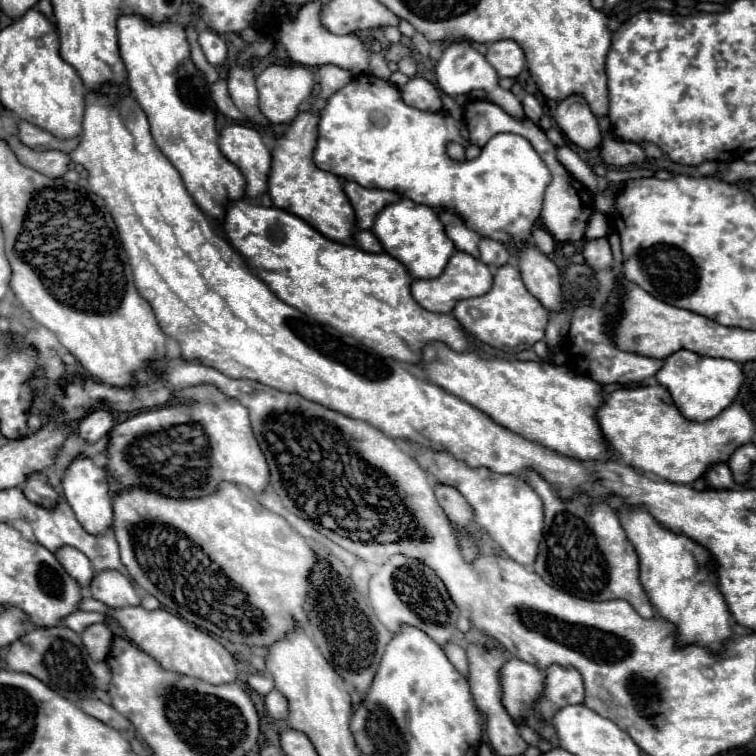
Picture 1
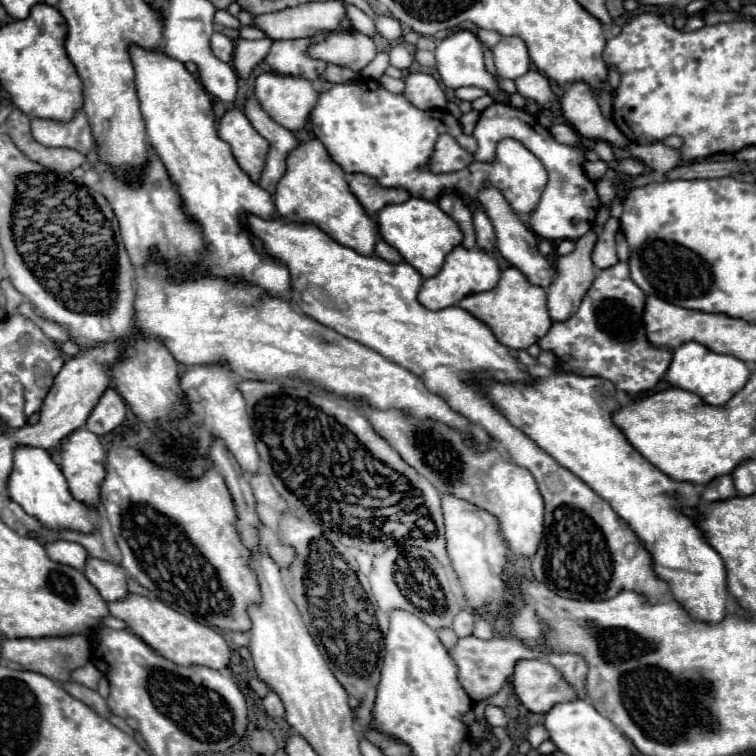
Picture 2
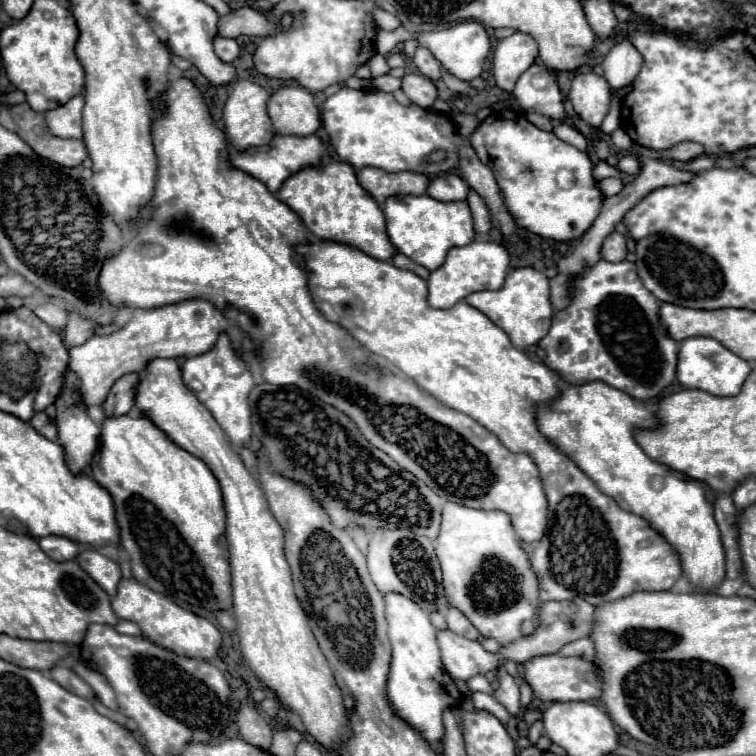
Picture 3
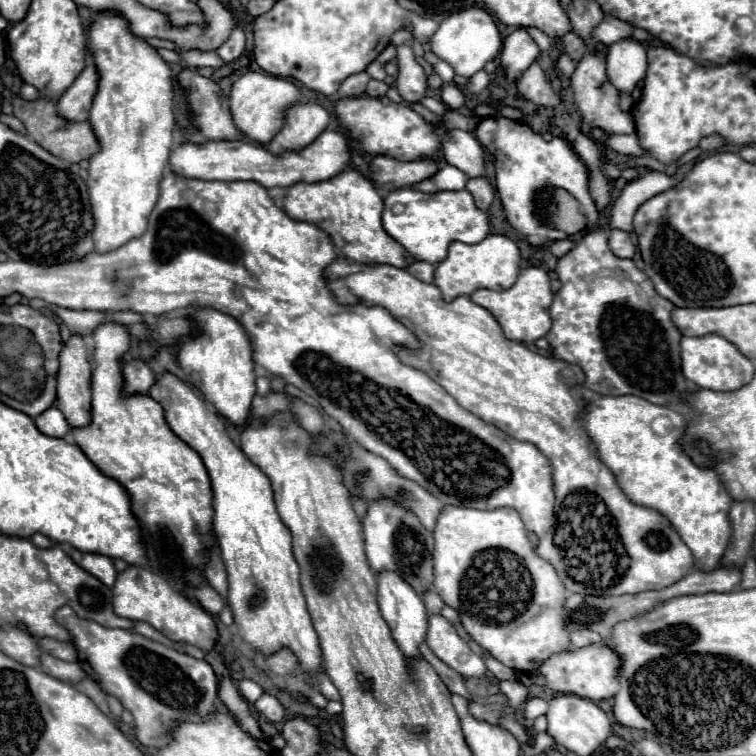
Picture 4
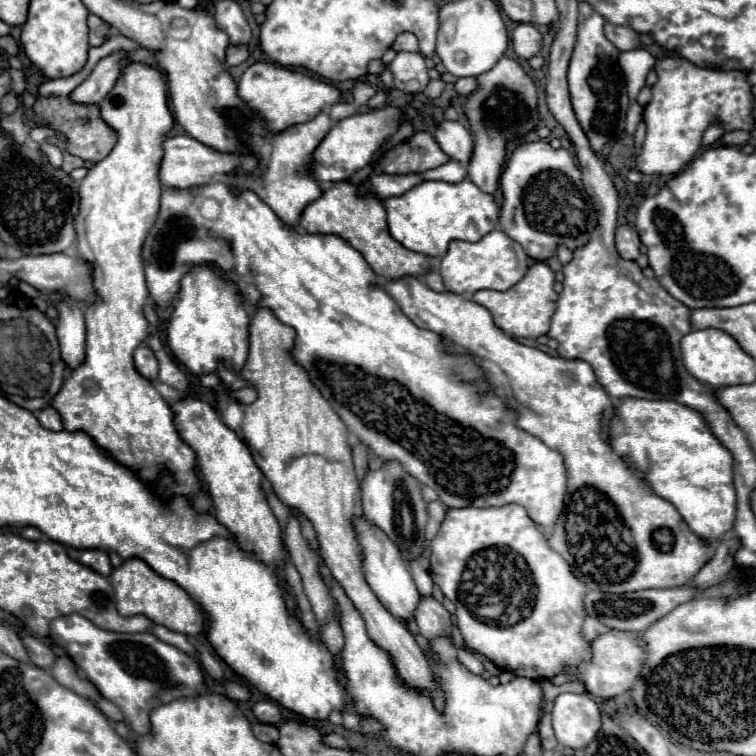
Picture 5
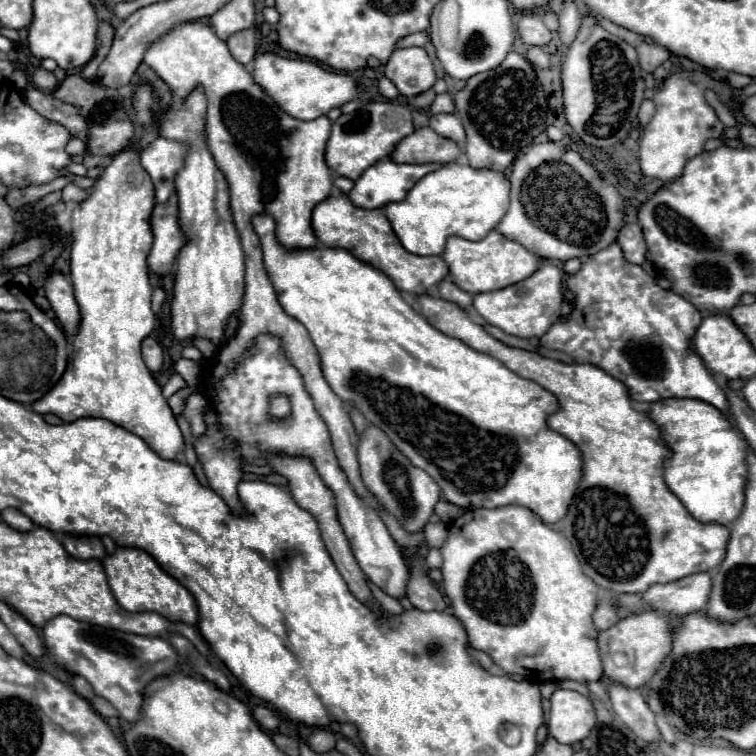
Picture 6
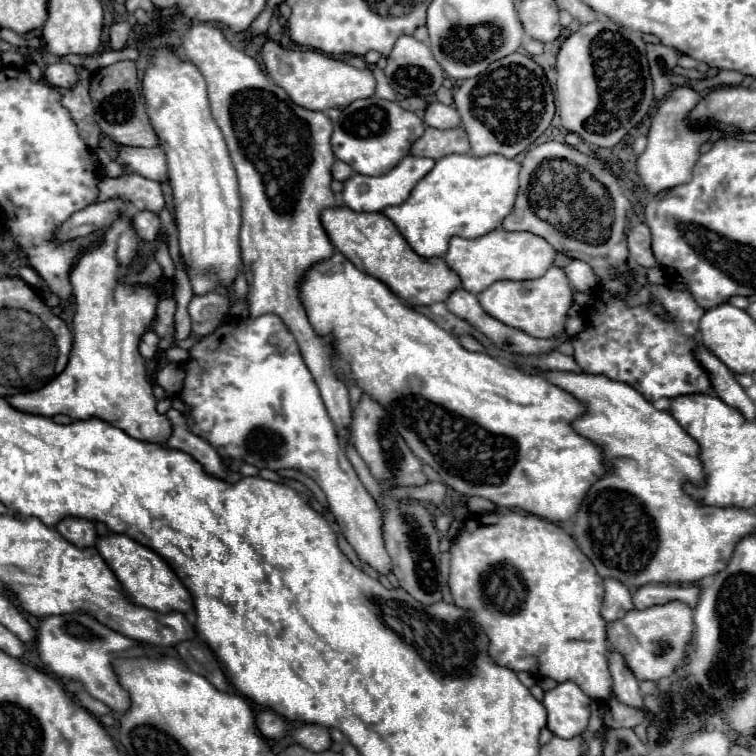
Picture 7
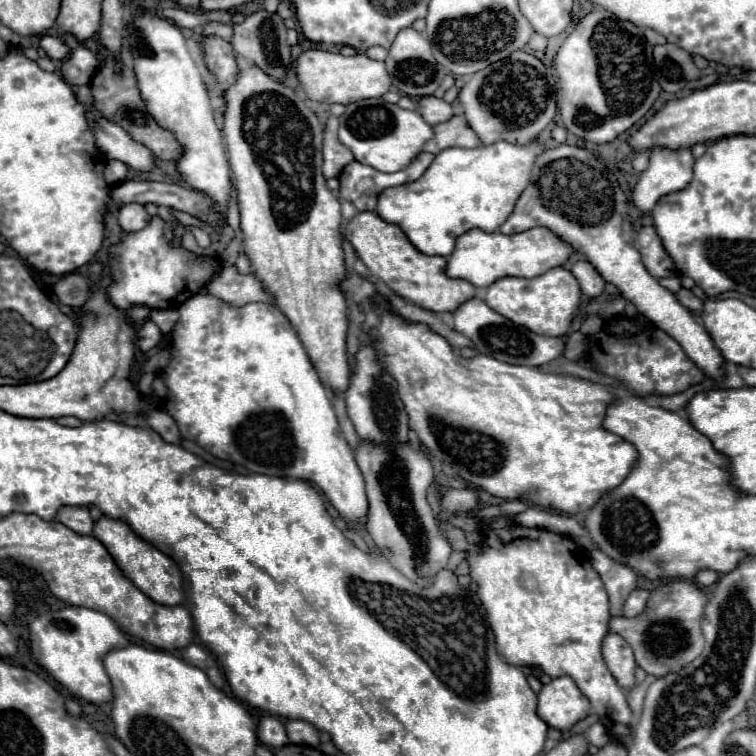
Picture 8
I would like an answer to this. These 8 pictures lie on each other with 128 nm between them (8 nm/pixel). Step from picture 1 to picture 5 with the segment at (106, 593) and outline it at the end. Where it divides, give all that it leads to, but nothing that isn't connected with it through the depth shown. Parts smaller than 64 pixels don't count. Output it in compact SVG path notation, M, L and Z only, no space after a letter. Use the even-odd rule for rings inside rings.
M68 548L70 558L74 558L76 562L82 562L90 568L94 568L96 572L100 572L102 576L108 576L112 566L110 566L110 558L104 550L78 550L78 548Z

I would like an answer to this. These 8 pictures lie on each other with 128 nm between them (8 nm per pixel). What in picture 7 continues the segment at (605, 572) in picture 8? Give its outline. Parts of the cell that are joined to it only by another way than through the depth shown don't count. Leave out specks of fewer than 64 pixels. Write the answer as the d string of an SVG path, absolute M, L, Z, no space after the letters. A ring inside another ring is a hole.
M606 578L604 588L606 588L606 596L604 596L604 606L602 606L602 616L606 622L618 620L634 608L632 592L624 582L616 578Z

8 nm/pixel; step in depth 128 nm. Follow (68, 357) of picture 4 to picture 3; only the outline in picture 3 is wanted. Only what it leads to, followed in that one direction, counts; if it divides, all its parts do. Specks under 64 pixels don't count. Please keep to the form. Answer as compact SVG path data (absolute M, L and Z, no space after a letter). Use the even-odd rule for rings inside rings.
M66 368L64 372L64 384L62 390L54 402L54 420L58 426L58 442L64 446L66 450L66 462L70 466L70 470L74 472L82 472L90 466L90 454L94 454L94 446L98 446L98 434L100 428L98 424L88 416L88 408L82 404L82 396L80 396L80 378Z

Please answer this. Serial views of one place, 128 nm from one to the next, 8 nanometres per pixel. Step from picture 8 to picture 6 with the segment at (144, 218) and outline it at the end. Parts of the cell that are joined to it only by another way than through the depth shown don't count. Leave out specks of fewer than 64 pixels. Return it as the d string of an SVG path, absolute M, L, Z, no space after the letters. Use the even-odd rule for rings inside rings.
M172 194L166 204L154 204L150 222L154 240L148 256L148 266L156 274L168 274L172 270L174 258L178 256L178 246L184 246L184 234L178 224L176 194Z

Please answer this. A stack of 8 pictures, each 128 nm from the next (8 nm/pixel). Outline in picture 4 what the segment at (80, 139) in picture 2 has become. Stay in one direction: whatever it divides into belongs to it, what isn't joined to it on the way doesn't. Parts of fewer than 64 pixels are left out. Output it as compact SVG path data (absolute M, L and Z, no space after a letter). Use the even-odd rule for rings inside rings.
M90 64L74 80L74 84L60 96L58 112L70 122L88 120L96 90L98 90L98 70L94 64Z

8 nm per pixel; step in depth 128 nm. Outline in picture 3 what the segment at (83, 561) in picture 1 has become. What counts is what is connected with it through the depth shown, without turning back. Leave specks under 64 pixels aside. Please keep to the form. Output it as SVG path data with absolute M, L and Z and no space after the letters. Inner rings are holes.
M46 536L46 538L40 538L38 544L46 554L50 554L50 558L58 562L74 560L78 556L78 544L62 536Z

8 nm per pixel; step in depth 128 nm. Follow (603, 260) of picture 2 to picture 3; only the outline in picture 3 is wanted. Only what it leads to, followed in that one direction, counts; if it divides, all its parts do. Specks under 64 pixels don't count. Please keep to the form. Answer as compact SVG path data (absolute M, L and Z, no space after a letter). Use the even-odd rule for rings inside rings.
M612 232L602 244L602 258L608 262L620 262L626 258L626 238L620 232Z

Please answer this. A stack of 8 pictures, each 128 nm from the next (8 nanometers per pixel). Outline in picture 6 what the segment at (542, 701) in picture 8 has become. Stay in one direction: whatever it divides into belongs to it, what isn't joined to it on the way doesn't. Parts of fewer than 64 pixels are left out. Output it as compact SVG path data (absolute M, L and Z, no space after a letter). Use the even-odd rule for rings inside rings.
M556 690L550 696L550 734L562 744L582 742L594 728L596 714L588 698L574 690Z

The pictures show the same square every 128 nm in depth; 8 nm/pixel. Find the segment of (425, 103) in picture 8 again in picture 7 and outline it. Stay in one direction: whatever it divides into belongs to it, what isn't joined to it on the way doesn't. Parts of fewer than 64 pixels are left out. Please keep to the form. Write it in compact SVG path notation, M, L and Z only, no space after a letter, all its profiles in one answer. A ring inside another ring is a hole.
M436 100L426 106L424 122L434 128L454 128L454 126L460 126L460 116L454 106L446 106Z

